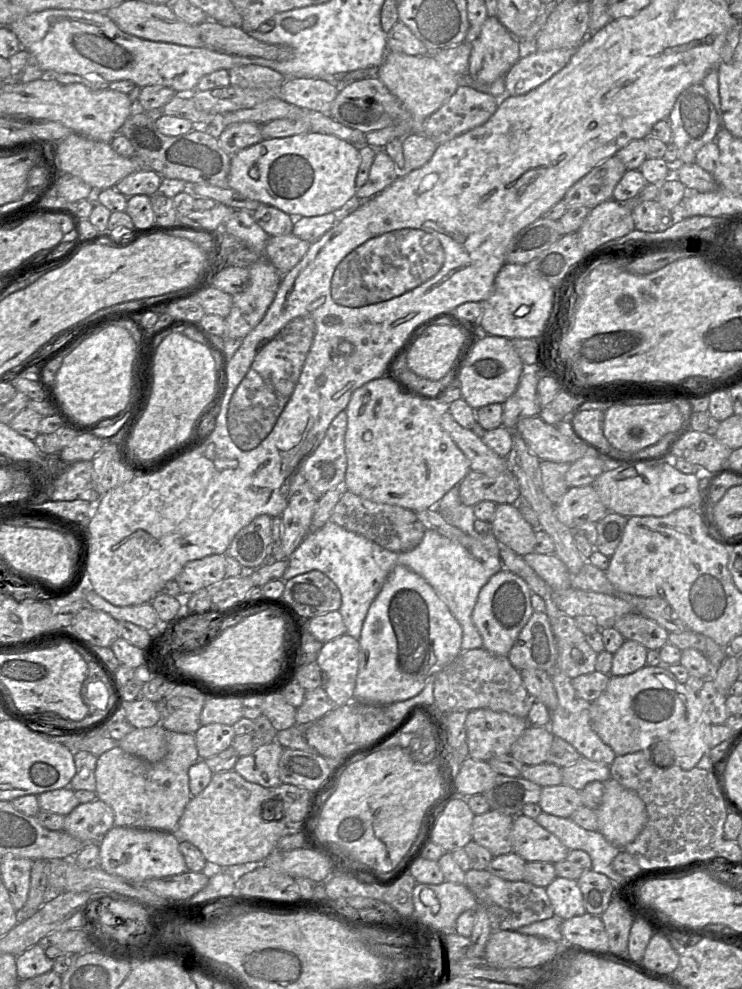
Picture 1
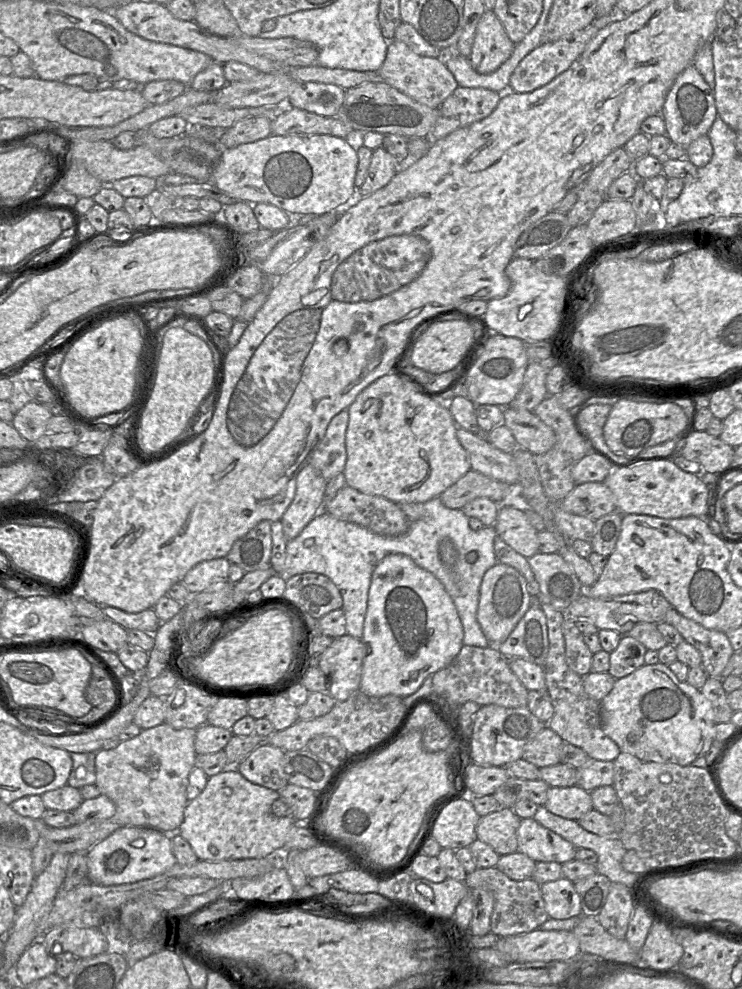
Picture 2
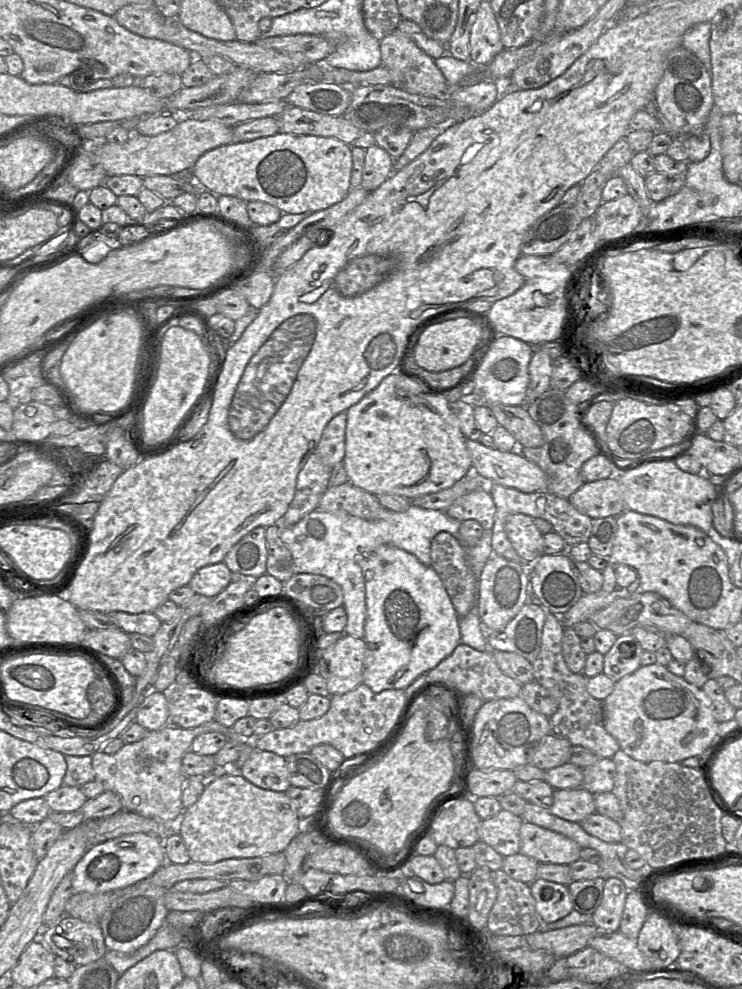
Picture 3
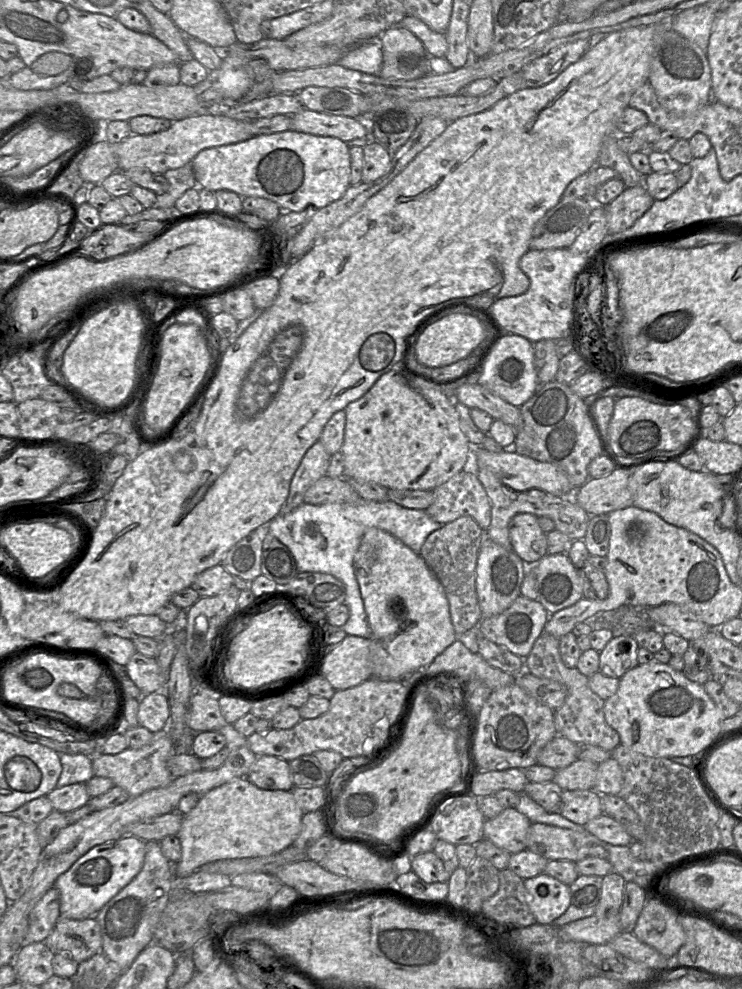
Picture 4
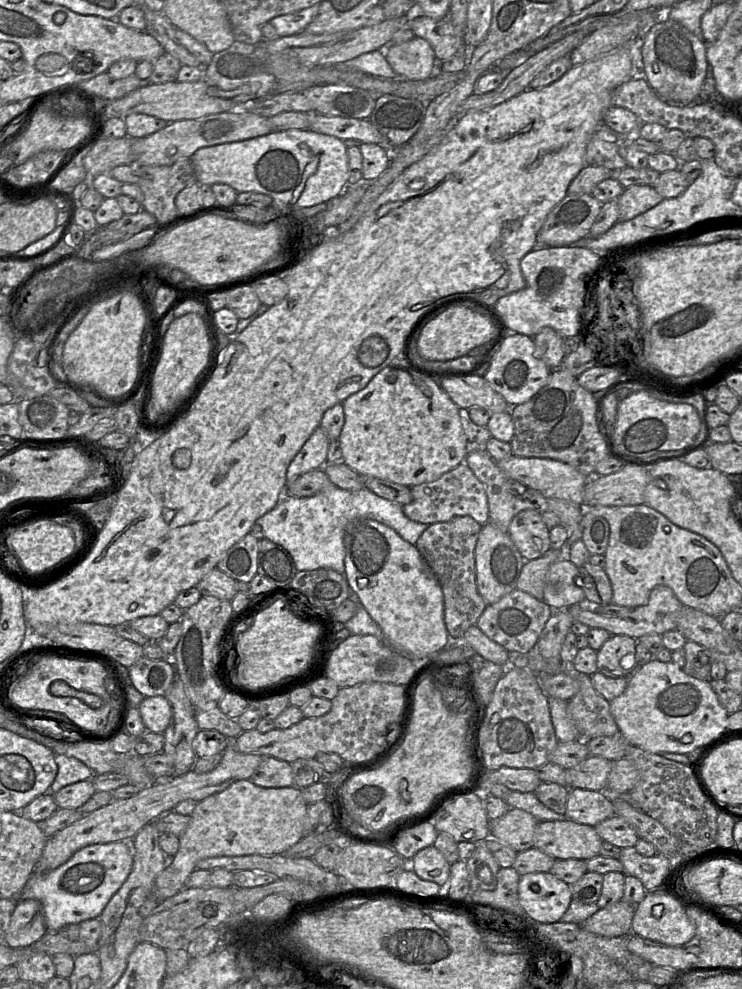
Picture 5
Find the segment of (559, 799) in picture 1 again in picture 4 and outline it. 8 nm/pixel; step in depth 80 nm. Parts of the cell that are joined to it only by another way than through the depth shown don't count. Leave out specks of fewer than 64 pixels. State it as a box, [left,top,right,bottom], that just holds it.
[560,790,603,826]

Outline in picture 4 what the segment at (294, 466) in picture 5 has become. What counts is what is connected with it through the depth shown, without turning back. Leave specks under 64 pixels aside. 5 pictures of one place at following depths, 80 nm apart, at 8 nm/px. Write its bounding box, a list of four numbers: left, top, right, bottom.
[278,441,330,514]

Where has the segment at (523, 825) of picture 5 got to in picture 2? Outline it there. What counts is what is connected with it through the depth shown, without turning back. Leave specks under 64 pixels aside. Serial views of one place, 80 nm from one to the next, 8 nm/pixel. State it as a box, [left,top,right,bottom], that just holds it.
[476,808,521,856]

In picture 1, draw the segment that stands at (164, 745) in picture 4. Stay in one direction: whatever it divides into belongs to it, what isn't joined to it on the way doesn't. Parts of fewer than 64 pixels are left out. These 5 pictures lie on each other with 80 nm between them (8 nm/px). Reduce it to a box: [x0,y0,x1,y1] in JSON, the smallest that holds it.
[95,730,199,834]

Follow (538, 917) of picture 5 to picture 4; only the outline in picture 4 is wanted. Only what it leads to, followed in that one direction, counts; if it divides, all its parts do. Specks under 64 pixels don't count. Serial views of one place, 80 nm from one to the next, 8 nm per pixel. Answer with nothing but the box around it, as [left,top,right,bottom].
[524,873,571,925]

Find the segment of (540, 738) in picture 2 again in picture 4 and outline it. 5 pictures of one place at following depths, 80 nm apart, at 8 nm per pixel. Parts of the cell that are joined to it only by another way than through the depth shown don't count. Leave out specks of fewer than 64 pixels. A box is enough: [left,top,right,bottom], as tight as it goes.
[539,735,578,770]

